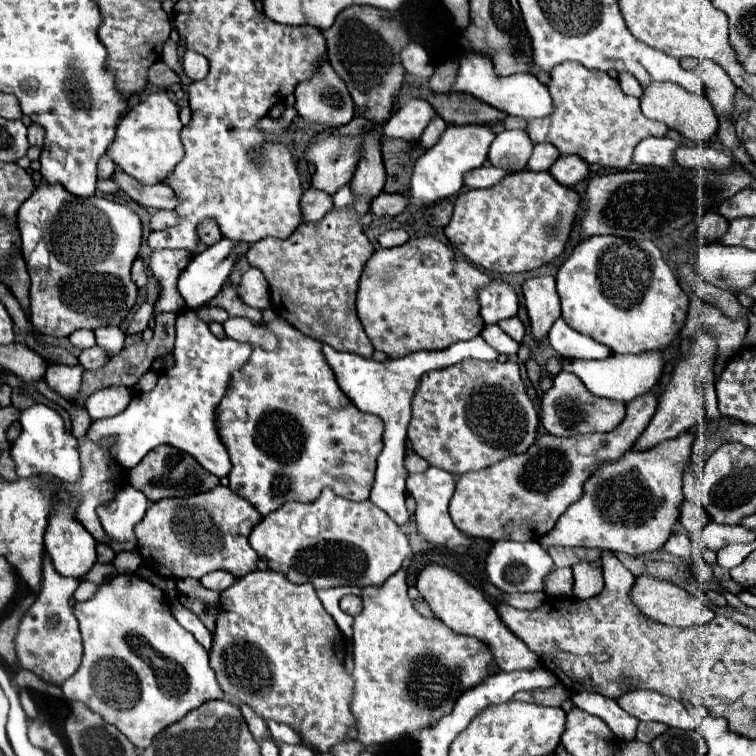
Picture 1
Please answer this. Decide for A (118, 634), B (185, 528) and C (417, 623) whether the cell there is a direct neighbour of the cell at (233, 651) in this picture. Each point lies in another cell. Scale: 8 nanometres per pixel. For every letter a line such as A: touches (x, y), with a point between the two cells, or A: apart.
A: touches (215, 674)
B: touches (247, 573)
C: touches (352, 700)

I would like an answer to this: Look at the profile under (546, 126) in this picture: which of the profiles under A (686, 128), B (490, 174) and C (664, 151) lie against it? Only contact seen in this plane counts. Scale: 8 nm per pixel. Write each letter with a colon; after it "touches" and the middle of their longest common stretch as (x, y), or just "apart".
A: touches (650, 118)
B: apart
C: touches (643, 139)

